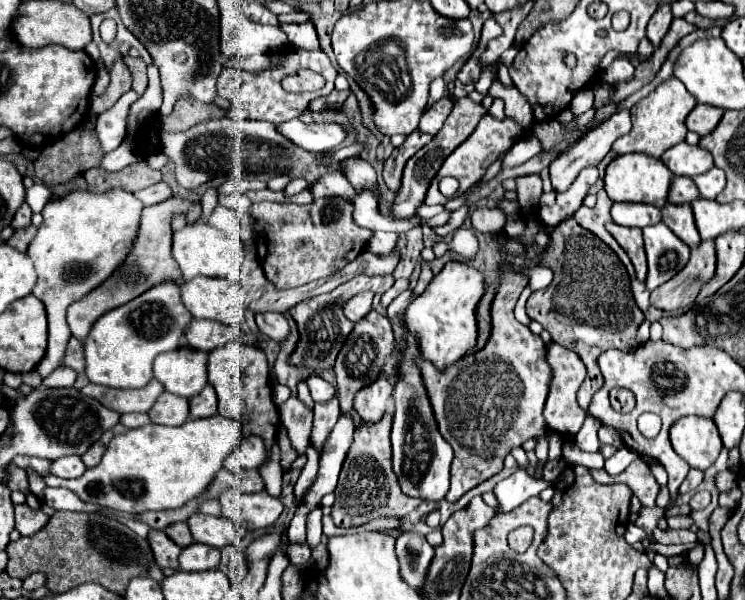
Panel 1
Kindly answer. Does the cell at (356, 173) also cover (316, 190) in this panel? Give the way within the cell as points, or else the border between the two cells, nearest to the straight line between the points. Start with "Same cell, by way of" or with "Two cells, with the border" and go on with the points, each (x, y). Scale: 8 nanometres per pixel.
Two cells, with the border (341, 171), (343, 172), (344, 178), (347, 178), (347, 181), (351, 183), (353, 189), (356, 192), (358, 192)

